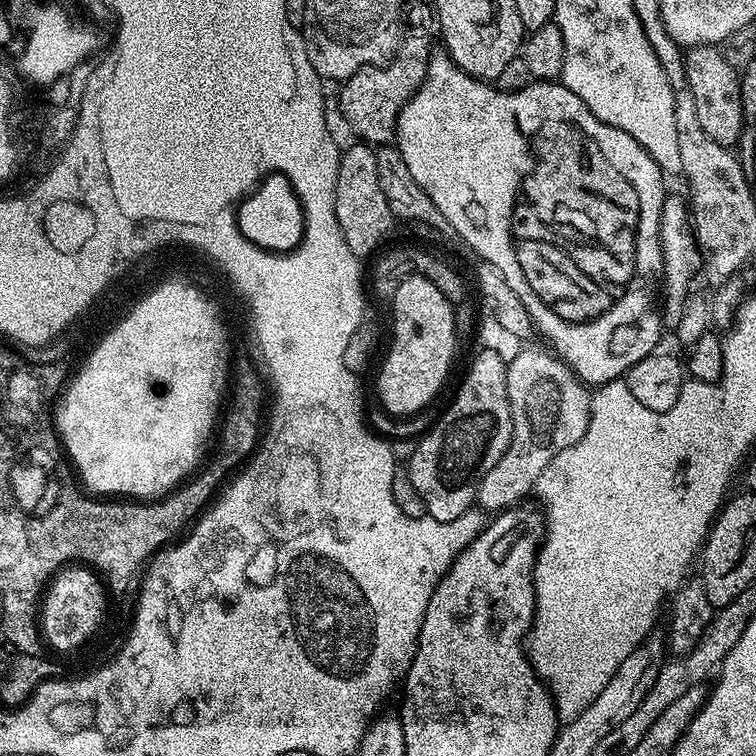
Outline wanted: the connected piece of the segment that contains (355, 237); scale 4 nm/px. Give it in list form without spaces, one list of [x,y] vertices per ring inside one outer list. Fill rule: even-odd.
[[[355,142],[340,153],[338,182],[336,183],[336,201],[334,210],[342,238],[354,255],[367,258],[384,240],[384,235],[394,225],[394,217],[382,194],[382,185],[378,183],[378,162],[376,153],[367,143]]]

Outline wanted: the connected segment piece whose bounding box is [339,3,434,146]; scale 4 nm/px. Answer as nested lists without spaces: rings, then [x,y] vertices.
[[[431,3],[416,4],[406,12],[406,35],[401,39],[396,55],[383,66],[358,70],[340,88],[340,112],[357,132],[361,141],[372,146],[393,143],[396,123],[402,106],[422,86],[428,73],[428,60],[434,51],[434,8]]]

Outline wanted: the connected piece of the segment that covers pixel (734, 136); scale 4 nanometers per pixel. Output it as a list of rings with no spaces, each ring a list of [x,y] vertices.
[[[703,44],[697,48],[687,49],[684,52],[684,69],[690,86],[690,94],[696,96],[698,122],[702,125],[702,130],[706,130],[706,134],[715,144],[732,146],[739,141],[740,131],[744,125],[742,102],[740,101],[740,77],[738,68],[735,68],[720,51],[721,49],[714,44]]]

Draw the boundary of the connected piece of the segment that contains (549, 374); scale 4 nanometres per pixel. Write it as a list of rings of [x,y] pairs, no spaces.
[[[532,346],[521,347],[519,354],[507,361],[506,390],[512,415],[512,441],[506,454],[498,458],[494,470],[482,478],[476,492],[476,504],[488,514],[499,514],[519,505],[523,501],[520,499],[535,489],[542,470],[546,470],[558,454],[577,444],[592,421],[589,385],[581,382],[551,351],[528,347]]]

